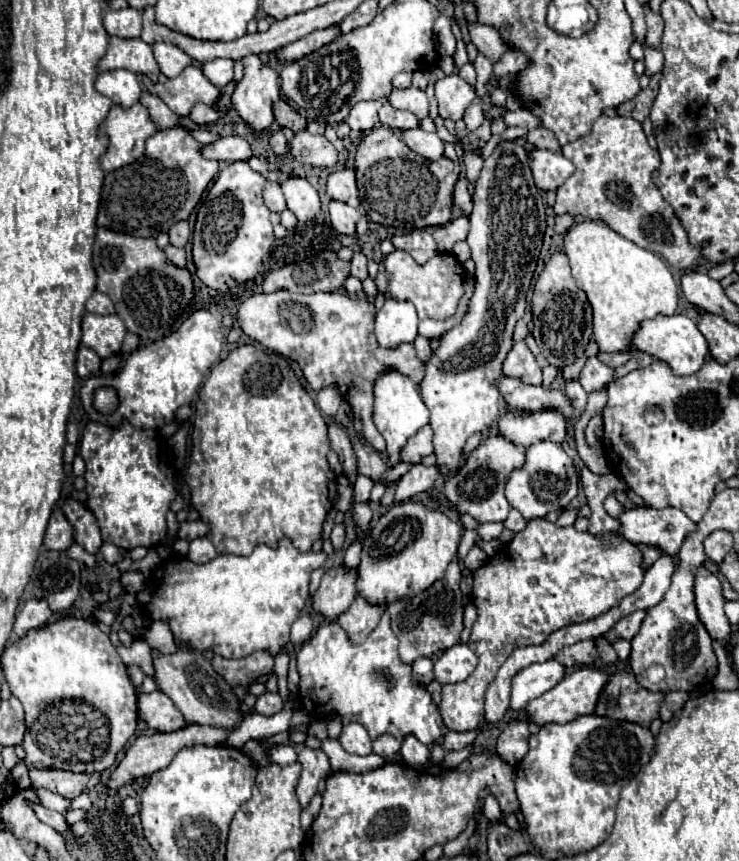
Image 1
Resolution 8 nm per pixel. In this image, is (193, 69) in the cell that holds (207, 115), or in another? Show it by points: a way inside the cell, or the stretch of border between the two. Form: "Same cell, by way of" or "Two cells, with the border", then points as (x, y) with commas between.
Two cells, with the border (186, 119), (188, 117), (188, 114), (190, 114), (190, 112), (192, 111), (192, 108), (197, 103), (207, 104), (211, 107), (216, 106)

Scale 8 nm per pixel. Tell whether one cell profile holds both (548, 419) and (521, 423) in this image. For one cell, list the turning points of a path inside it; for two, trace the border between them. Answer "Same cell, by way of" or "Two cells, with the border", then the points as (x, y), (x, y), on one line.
Same cell, by way of (521, 430)

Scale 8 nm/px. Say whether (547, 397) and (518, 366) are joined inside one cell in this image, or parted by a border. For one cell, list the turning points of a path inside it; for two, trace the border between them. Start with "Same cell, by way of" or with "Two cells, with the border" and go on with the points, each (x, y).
Two cells, with the border (503, 375), (509, 376), (510, 378), (517, 378), (518, 380), (521, 380), (524, 384), (536, 386), (542, 385)

